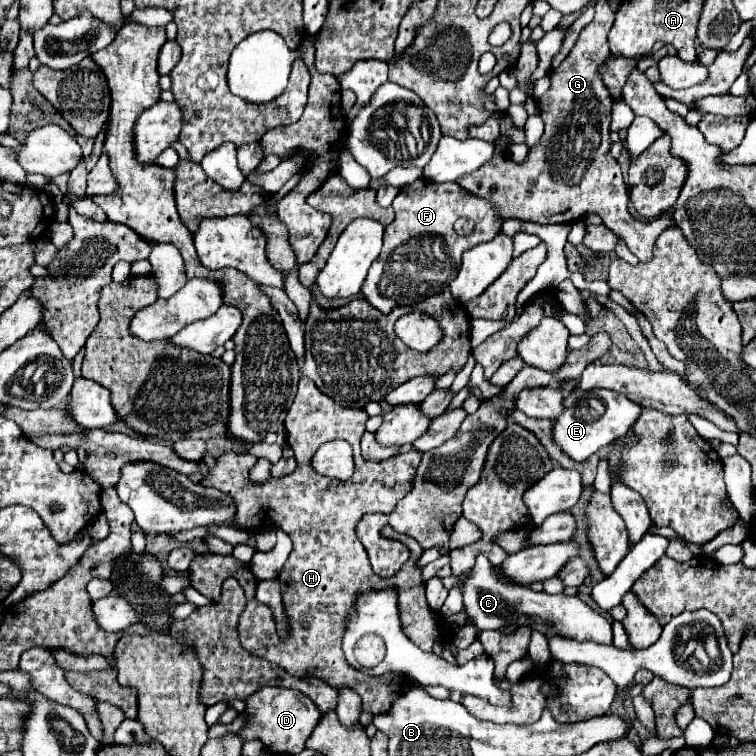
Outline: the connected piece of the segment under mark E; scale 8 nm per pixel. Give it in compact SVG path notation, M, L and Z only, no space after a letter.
M572 390L564 396L562 404L562 414L552 420L552 438L574 462L584 462L600 448L626 436L642 414L642 408L636 402L612 390L598 390L596 394L590 394L590 390Z

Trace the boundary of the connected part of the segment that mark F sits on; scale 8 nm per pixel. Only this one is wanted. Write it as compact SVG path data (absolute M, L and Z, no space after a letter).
M422 178L404 186L394 198L392 208L396 220L386 226L382 252L370 266L360 292L382 314L390 314L396 306L418 304L448 288L450 278L458 274L462 252L480 242L494 240L502 226L490 202L462 190L456 182L436 184Z

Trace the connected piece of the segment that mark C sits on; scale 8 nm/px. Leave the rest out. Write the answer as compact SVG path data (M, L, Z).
M478 554L476 566L470 576L466 578L454 578L448 576L442 578L442 584L446 588L454 588L458 582L462 582L462 596L464 596L464 608L468 612L468 618L474 620L478 630L498 630L502 622L516 620L522 626L532 626L534 630L546 634L570 634L570 638L578 640L592 640L592 642L612 642L612 630L610 622L594 612L588 604L584 604L578 596L564 596L564 594L544 594L534 592L530 586L514 586L512 582L506 582L496 568L490 564L490 560L484 554Z

